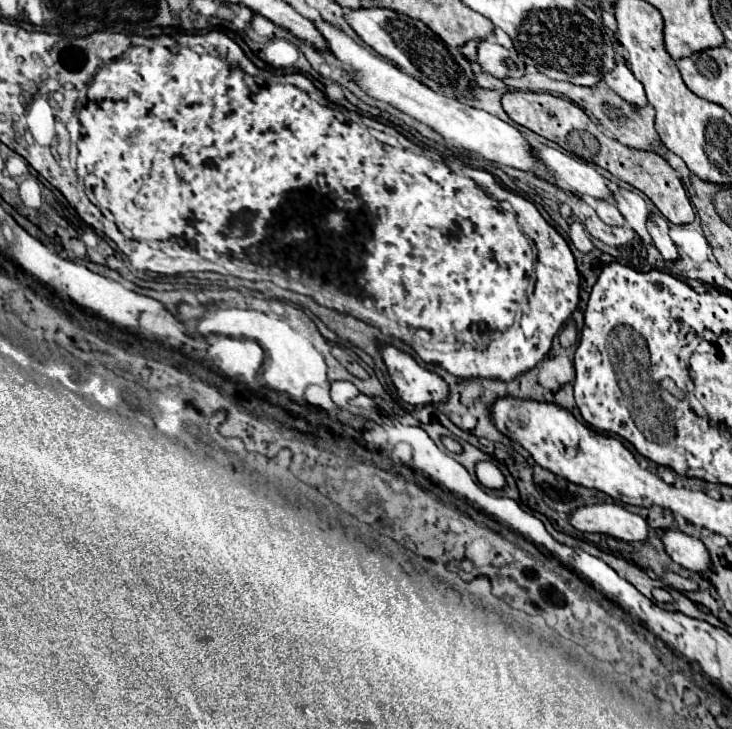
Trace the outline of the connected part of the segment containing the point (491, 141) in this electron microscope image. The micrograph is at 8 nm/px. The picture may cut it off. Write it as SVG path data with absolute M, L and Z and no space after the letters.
M315 21L315 25L319 27L319 31L323 31L323 37L327 39L327 43L331 47L331 53L351 69L351 77L369 95L373 95L373 97L377 97L381 101L387 101L393 107L401 109L403 113L415 117L417 121L433 127L437 133L441 133L445 137L447 143L451 143L455 147L463 147L467 151L479 153L481 157L485 157L489 161L495 161L495 163L501 163L501 165L531 173L537 179L541 179L541 181L545 181L545 183L549 183L553 187L559 187L555 177L547 171L547 165L543 163L543 159L535 153L529 139L515 125L505 123L505 121L501 121L499 117L495 117L495 115L491 115L487 111L469 107L469 105L465 105L465 103L461 103L457 99L449 99L445 95L439 95L439 93L431 91L427 85L417 81L415 77L407 75L405 71L401 71L399 67L395 67L387 59L383 59L379 55L373 55L367 49L363 49L361 45L357 45L353 39L349 39L343 31L335 29L333 25L329 25L325 21L319 21L319 23Z

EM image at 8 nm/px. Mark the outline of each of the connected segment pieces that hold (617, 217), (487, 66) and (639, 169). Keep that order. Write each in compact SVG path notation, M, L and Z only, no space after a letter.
M597 201L597 215L607 223L607 225L625 225L625 217L621 211L607 201Z
M483 39L479 43L477 63L483 67L485 73L491 73L495 77L523 77L525 75L523 61L491 39Z
M507 91L503 95L503 109L505 113L519 125L551 139L553 143L561 145L565 151L585 159L587 163L595 163L609 173L613 173L617 179L633 185L635 189L643 191L655 205L657 209L675 225L685 225L693 223L695 219L695 209L689 201L689 195L683 187L683 181L679 173L657 153L651 151L639 151L639 149L629 149L621 145L617 139L607 137L599 125L595 125L585 111L575 105L573 101L567 101L563 97L555 97L551 93L533 93L533 91Z

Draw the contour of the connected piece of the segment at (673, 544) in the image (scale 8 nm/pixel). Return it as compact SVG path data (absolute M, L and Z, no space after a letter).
M665 529L661 535L661 541L665 545L667 555L675 563L691 571L705 571L709 567L709 553L701 539L675 529Z

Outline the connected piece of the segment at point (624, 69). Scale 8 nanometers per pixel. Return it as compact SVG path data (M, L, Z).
M619 61L613 71L605 73L603 79L611 89L615 89L625 101L633 103L635 107L643 107L647 103L641 81L637 81L637 77L633 75L633 71L629 69L629 65L625 61Z

